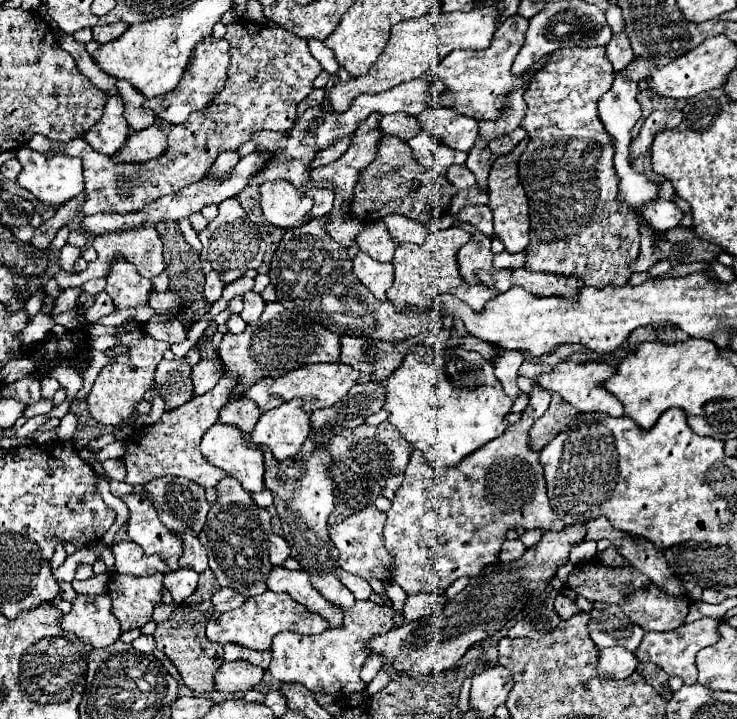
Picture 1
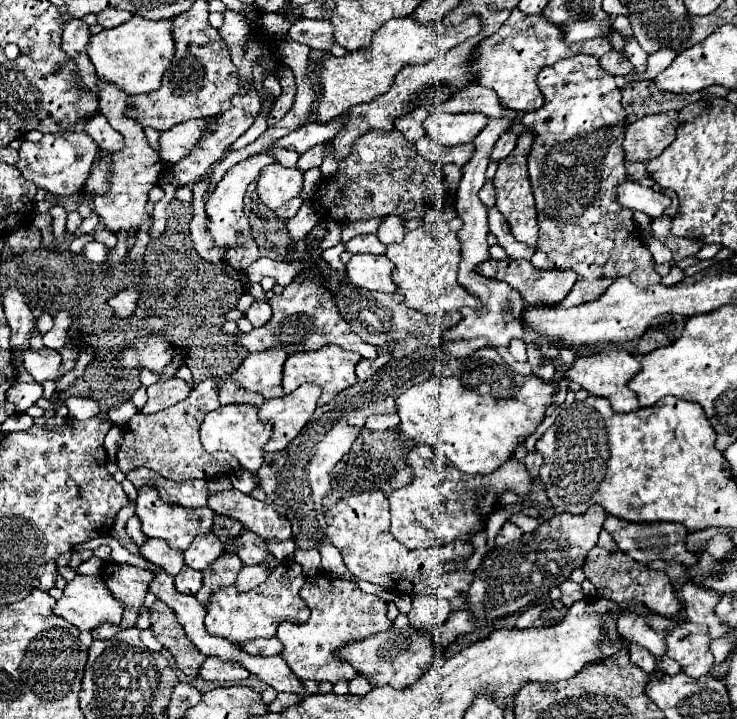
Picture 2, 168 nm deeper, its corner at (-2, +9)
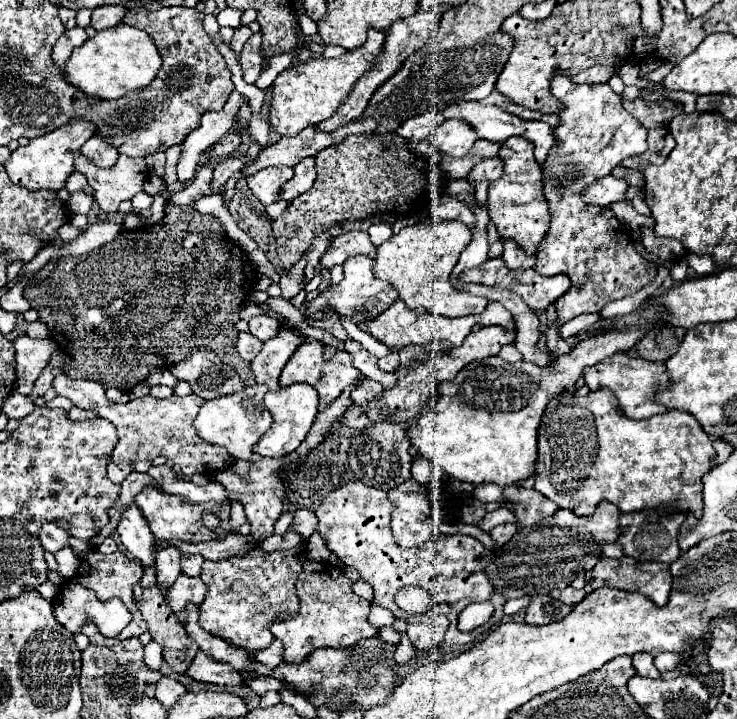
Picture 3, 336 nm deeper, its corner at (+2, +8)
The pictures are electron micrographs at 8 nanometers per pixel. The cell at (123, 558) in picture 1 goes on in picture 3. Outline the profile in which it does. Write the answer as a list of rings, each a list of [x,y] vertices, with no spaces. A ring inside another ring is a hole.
[[[167,546],[167,548],[161,548],[157,552],[155,565],[156,582],[162,591],[167,591],[171,588],[171,584],[181,574],[179,558],[181,558],[181,552],[175,546]]]

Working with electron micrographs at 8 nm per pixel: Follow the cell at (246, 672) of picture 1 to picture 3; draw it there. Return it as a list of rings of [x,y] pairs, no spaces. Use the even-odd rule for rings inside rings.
[[[197,652],[195,660],[191,662],[191,666],[187,670],[187,676],[191,676],[193,680],[199,680],[199,682],[211,682],[211,684],[219,684],[219,686],[239,686],[243,682],[237,670],[233,670],[227,664],[211,660],[203,652]]]

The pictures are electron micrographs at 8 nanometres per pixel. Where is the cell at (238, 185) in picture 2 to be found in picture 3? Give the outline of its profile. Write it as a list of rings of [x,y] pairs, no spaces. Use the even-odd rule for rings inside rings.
[[[307,126],[297,136],[283,136],[279,142],[271,144],[267,150],[263,150],[255,158],[253,164],[249,164],[241,170],[241,176],[247,178],[267,166],[281,166],[281,164],[295,166],[303,158],[315,156],[319,150],[327,148],[329,144],[331,144],[331,134],[325,134],[325,132],[315,130],[313,126]]]

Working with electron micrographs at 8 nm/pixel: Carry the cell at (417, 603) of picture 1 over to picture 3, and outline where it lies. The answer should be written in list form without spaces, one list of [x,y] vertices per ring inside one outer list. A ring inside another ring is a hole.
[[[437,614],[433,618],[429,618],[429,620],[407,624],[407,636],[411,638],[411,642],[413,642],[413,646],[417,650],[437,648],[443,642],[447,626],[449,626],[447,616]]]

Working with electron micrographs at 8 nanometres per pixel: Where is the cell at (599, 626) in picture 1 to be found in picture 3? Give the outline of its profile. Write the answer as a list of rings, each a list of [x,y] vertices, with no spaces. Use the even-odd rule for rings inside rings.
[[[661,652],[659,656],[655,656],[655,666],[659,668],[659,672],[667,672],[667,670],[677,668],[679,660],[681,660],[681,656],[675,652]]]

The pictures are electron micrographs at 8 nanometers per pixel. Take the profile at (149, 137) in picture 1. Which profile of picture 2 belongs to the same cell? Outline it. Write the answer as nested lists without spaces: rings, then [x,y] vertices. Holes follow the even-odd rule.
[[[191,119],[187,123],[179,123],[179,127],[173,127],[171,131],[165,131],[159,137],[161,143],[161,159],[165,163],[177,163],[183,157],[187,157],[203,137],[203,131],[207,131],[209,119]]]

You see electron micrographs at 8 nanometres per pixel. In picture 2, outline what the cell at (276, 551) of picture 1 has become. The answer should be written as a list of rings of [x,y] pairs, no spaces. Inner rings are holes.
[[[225,489],[215,495],[209,495],[207,507],[219,515],[241,521],[247,529],[255,531],[265,541],[283,541],[291,537],[291,523],[283,515],[279,515],[269,503],[257,501],[235,489]]]

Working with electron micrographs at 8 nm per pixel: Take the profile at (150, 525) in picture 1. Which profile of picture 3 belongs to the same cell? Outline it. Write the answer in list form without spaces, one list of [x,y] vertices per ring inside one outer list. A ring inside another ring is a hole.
[[[153,486],[143,488],[141,494],[135,496],[135,504],[139,506],[143,518],[147,520],[151,532],[155,534],[157,540],[181,540],[181,542],[203,542],[203,540],[213,540],[213,538],[221,538],[231,534],[231,526],[229,520],[223,520],[223,526],[219,526],[217,530],[209,530],[203,524],[203,512],[205,510],[213,510],[209,508],[209,504],[191,504],[189,500],[181,498],[181,496],[171,496],[165,494]]]

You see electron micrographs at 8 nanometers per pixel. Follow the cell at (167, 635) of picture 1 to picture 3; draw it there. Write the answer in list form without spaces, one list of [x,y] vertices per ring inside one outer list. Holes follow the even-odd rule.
[[[157,586],[143,590],[139,610],[147,622],[151,638],[163,646],[163,658],[177,674],[185,674],[197,654],[197,644],[183,632],[181,624],[167,610],[165,594]]]

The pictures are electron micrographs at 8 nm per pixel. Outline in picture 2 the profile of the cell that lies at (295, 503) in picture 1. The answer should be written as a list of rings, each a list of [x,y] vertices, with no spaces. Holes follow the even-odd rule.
[[[481,337],[469,341],[447,341],[435,347],[423,345],[417,351],[409,353],[409,357],[389,361],[367,383],[355,383],[353,387],[331,399],[327,405],[317,407],[309,423],[287,449],[279,453],[265,453],[265,461],[257,471],[259,483],[265,489],[269,503],[273,503],[277,511],[285,513],[285,517],[291,521],[297,547],[313,549],[325,539],[325,517],[321,509],[321,499],[331,489],[331,469],[351,449],[353,441],[365,427],[365,419],[373,413],[397,413],[395,399],[403,391],[425,381],[441,367],[441,363],[447,363],[449,359],[465,359],[473,351],[483,347],[489,347],[489,341]]]

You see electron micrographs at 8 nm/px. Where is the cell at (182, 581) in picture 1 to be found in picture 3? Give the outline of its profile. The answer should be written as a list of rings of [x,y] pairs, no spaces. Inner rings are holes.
[[[181,574],[177,578],[177,582],[169,588],[165,598],[169,602],[169,608],[175,614],[179,614],[187,602],[201,604],[205,594],[207,594],[207,586],[203,584],[203,580],[199,576],[185,576],[185,574]]]

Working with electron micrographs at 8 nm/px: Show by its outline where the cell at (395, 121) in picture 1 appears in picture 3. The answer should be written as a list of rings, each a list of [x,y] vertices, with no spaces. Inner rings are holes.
[[[431,112],[431,114],[423,114],[423,116],[415,116],[405,120],[395,132],[405,138],[405,140],[421,140],[425,136],[431,134],[431,130],[441,124],[445,118],[441,112]]]

